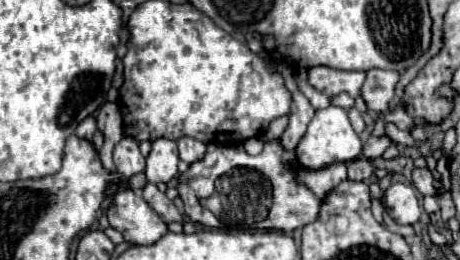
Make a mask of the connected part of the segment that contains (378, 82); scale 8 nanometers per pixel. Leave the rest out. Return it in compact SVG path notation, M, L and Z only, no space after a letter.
M383 69L367 71L365 87L361 89L361 95L365 91L367 107L379 115L387 113L399 79L401 79L401 73L397 73L397 71L383 71Z

